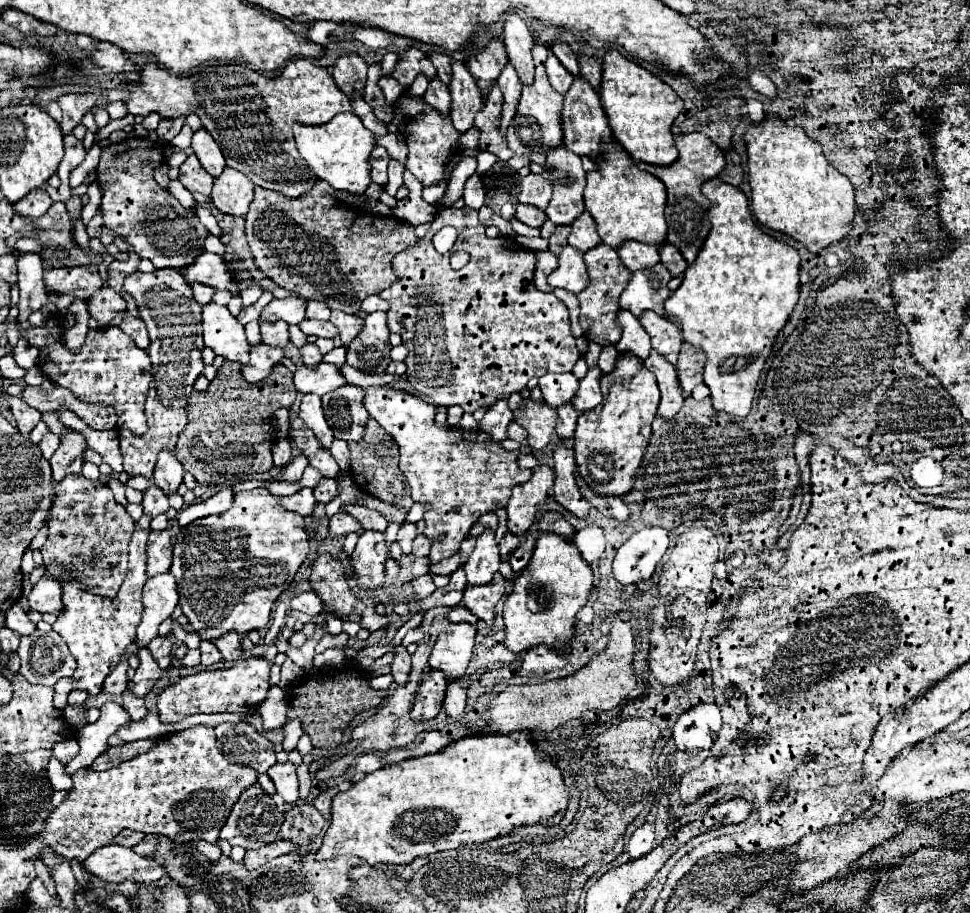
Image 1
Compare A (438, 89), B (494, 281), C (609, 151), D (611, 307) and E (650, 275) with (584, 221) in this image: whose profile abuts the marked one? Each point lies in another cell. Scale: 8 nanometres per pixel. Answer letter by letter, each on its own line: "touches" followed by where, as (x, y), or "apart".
A: apart
B: apart
C: touches (595, 224)
D: touches (591, 247)
E: apart

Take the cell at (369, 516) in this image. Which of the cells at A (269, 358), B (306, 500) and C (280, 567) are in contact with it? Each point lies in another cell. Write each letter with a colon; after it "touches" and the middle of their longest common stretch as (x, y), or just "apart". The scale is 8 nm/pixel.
A: apart
B: apart
C: apart

